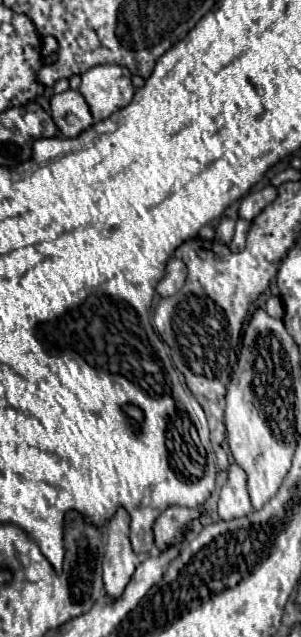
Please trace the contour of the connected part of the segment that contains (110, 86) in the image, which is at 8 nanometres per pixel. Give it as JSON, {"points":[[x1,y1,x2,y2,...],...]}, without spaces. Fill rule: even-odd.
{"points":[[108,64,94,66,92,70,82,74,80,92,82,92,84,100,90,106,90,112,94,116,94,120,106,120,112,112,116,112,116,110,130,104,130,100,134,96,134,86,132,86,130,78,132,78,132,74,130,74,128,68,124,68,124,66,108,66]]}

